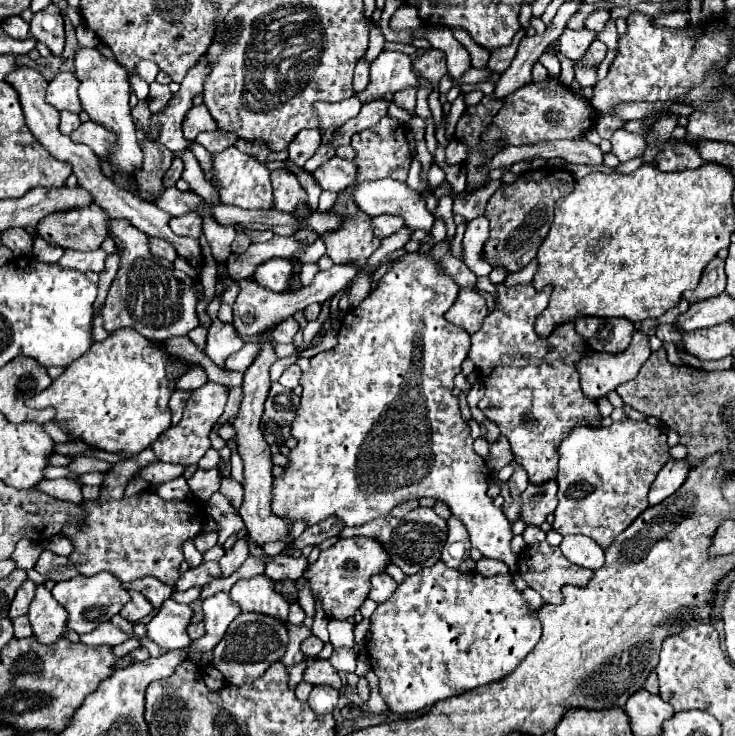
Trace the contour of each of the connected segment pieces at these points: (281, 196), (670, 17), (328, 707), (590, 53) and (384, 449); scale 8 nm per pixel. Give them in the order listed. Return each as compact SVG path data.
M288 170L272 172L272 188L274 188L274 206L282 212L292 212L300 204L306 202L306 192L300 186L298 178Z
M680 12L661 15L654 19L654 24L656 24L656 26L684 28L684 26L688 26L690 24L690 14L689 12Z
M314 686L308 704L316 714L330 714L338 706L338 696L338 690L334 690L332 686Z
M596 38L590 44L590 48L586 50L586 54L576 64L578 66L584 66L584 68L594 68L594 66L598 66L604 60L604 56L606 56L606 46Z
M428 252L424 254L406 254L400 262L396 262L378 282L378 286L370 292L370 296L364 300L364 304L360 304L358 308L354 308L352 312L346 314L342 328L338 332L338 344L328 350L328 352L320 352L310 360L310 372L306 372L300 380L300 386L304 388L302 392L302 404L296 412L296 420L292 424L292 436L298 440L298 446L290 452L290 466L286 468L286 474L274 480L274 500L272 500L272 510L278 512L278 516L286 516L292 522L296 520L306 520L308 524L318 524L328 516L338 516L346 526L362 526L368 520L380 518L380 516L388 516L388 512L410 500L410 498L422 498L422 496L432 496L436 500L442 500L444 504L448 504L452 516L456 516L468 530L470 534L470 542L474 548L478 548L484 556L488 558L496 558L508 564L510 572L516 572L516 554L512 554L510 550L510 540L512 540L512 530L510 530L510 522L504 516L502 510L498 510L492 504L492 498L486 494L488 490L488 482L490 482L490 470L484 462L482 456L478 456L472 448L472 436L470 436L470 426L468 422L462 418L460 408L458 408L458 398L454 398L450 392L454 388L454 376L460 372L460 364L462 360L468 356L470 352L470 334L456 324L450 324L444 318L444 312L454 304L456 296L458 296L458 284L446 276L440 266L428 256Z

